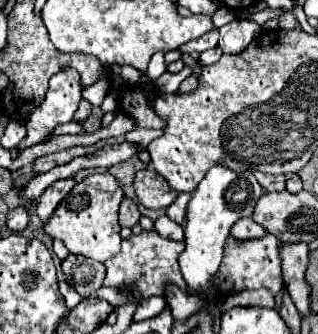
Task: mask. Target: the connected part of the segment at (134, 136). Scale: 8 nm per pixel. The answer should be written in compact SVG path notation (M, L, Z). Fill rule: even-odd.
M136 128L136 130L130 130L124 134L125 140L132 142L138 146L138 150L144 150L148 146L150 140L160 137L163 134L163 130L142 130L142 128Z

